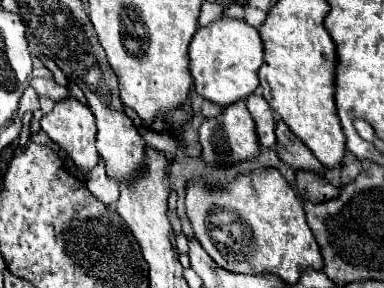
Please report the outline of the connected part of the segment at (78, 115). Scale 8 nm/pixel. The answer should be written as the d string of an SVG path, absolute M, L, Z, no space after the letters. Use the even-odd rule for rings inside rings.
M76 98L58 100L56 106L54 106L54 110L42 116L40 124L42 124L42 130L44 130L62 150L66 150L66 154L74 160L74 164L76 164L78 168L82 168L82 170L88 172L88 170L92 170L92 168L100 162L100 154L98 154L98 150L96 150L96 140L94 140L94 136L96 136L94 114L92 114L92 110L90 110L84 102L80 102L80 100L76 100Z

